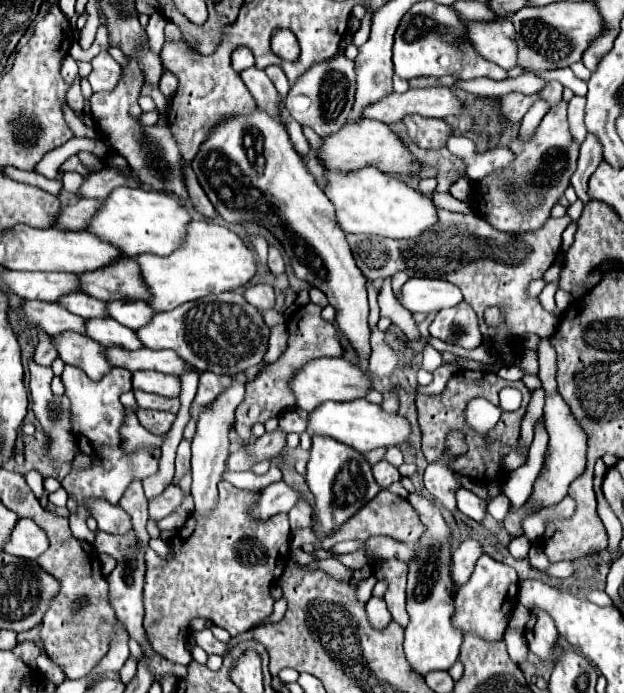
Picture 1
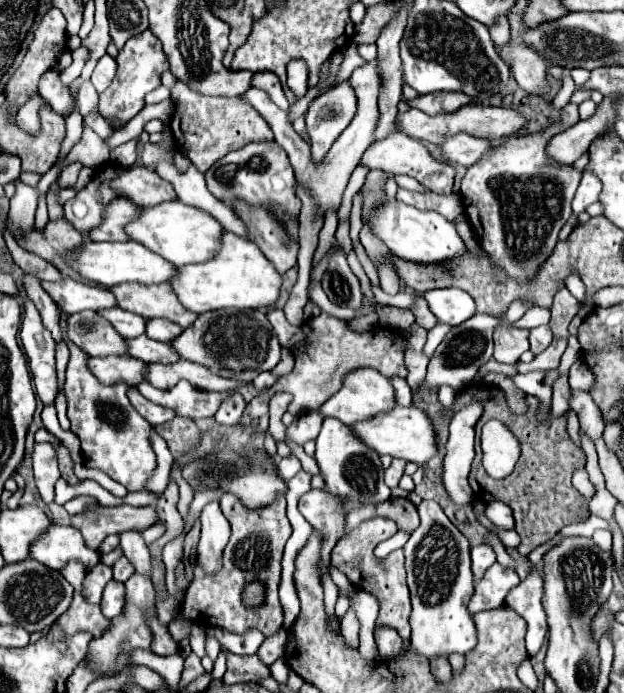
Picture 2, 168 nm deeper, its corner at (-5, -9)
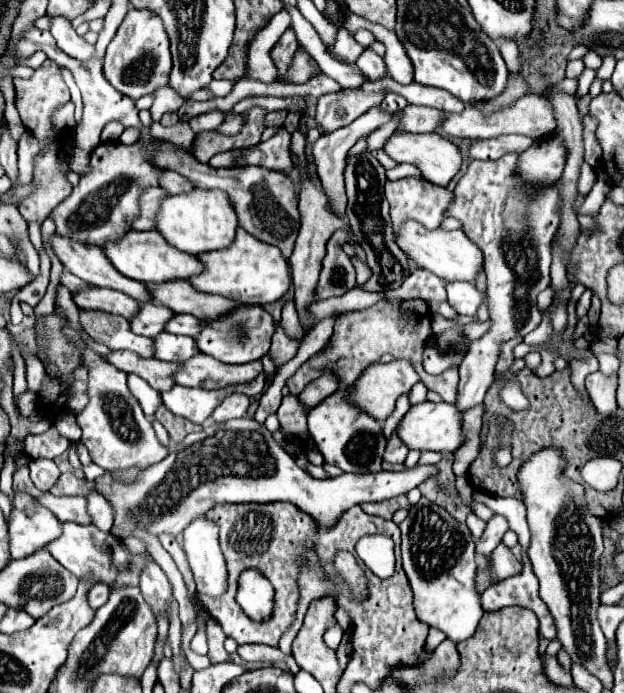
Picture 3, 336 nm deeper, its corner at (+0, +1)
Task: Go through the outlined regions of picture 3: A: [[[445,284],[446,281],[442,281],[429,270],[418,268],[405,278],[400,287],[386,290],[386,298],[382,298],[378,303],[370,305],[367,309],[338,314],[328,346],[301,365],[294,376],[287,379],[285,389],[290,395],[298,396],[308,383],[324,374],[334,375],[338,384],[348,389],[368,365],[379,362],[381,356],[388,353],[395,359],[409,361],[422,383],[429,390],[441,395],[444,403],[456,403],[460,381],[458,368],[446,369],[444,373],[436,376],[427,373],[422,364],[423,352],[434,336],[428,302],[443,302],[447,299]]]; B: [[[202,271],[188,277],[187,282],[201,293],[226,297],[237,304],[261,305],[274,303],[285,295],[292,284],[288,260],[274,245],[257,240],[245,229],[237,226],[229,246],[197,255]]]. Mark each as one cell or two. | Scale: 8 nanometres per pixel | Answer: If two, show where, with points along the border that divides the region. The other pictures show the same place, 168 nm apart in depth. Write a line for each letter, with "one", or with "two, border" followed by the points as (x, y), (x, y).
A: two, border (386, 298), (420, 298), (427, 302)
B: one

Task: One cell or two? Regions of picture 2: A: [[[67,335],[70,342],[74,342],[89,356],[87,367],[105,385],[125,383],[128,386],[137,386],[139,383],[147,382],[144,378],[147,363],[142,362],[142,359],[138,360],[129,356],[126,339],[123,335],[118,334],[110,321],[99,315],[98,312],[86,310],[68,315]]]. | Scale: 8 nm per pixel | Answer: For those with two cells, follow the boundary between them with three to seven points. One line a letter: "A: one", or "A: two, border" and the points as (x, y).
A: two, border (128, 356), (110, 354), (89, 357)

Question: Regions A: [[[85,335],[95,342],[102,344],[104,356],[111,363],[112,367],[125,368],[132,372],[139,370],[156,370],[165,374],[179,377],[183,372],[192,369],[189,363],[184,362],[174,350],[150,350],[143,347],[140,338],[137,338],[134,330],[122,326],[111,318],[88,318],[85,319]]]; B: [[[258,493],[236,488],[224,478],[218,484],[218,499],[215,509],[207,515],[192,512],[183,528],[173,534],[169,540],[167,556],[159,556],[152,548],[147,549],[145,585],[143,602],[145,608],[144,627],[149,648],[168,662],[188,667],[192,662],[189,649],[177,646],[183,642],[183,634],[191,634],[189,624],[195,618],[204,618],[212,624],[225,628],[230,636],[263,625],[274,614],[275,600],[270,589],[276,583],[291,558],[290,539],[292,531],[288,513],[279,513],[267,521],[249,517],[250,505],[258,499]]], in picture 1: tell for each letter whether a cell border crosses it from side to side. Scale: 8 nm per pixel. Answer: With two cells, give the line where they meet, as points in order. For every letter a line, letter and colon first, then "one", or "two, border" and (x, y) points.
A: two, border (104, 347), (111, 345), (118, 345), (126, 349), (142, 347)
B: one

